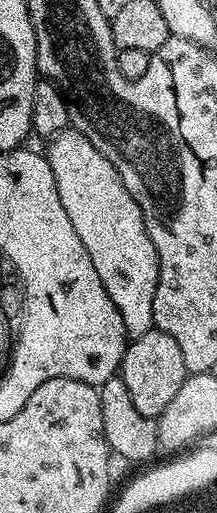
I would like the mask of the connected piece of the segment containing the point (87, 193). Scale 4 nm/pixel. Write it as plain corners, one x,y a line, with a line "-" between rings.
70,127
64,133
57,134
48,145
47,156
51,163
51,171
55,175
55,187
59,191
59,199
63,199
63,211
67,211
67,219
71,219
71,227
75,227
75,235
83,239
83,247
87,247
87,255
91,255
91,263
95,263
95,271
99,271
99,279
103,279
103,287
107,287
107,295
111,297
111,303
115,305
115,311
123,321
126,334
130,338
147,335
147,331
155,327
153,300
159,279
159,259
155,245
147,235
147,227
143,223
139,203
131,199
127,187
123,187
123,179
119,179
113,164
76,129

